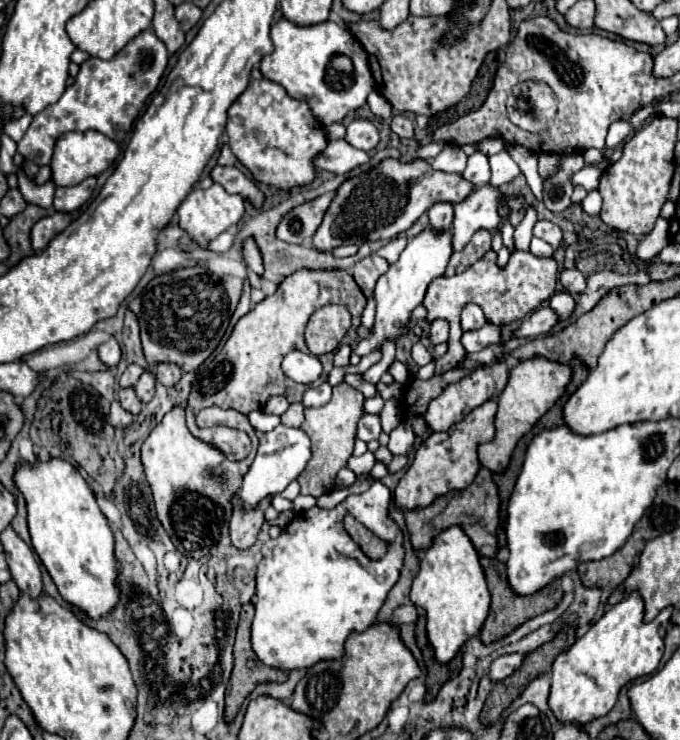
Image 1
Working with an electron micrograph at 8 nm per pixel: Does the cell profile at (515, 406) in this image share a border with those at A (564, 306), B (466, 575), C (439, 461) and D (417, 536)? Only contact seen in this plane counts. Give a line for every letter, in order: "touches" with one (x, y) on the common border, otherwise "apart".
A: apart
B: apart
C: touches (491, 439)
D: touches (487, 468)

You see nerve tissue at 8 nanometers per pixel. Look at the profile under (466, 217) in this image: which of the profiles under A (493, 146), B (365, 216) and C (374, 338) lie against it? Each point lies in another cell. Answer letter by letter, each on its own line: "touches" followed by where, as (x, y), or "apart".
A: apart
B: touches (465, 199)
C: touches (451, 241)

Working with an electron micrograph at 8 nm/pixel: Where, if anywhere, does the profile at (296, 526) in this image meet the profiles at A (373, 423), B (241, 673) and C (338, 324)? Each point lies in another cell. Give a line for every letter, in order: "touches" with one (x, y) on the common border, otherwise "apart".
A: apart
B: touches (251, 645)
C: apart

